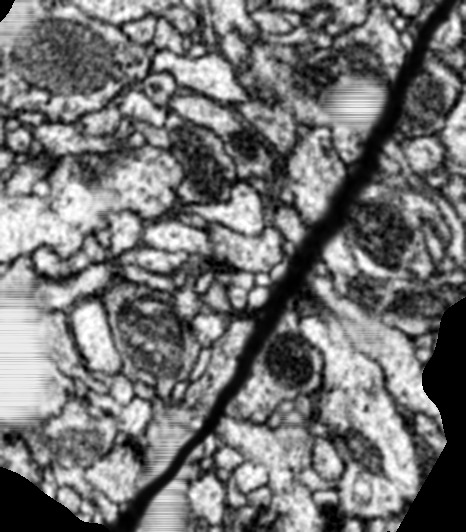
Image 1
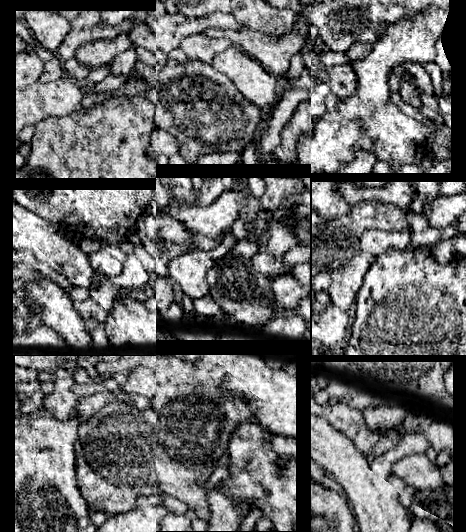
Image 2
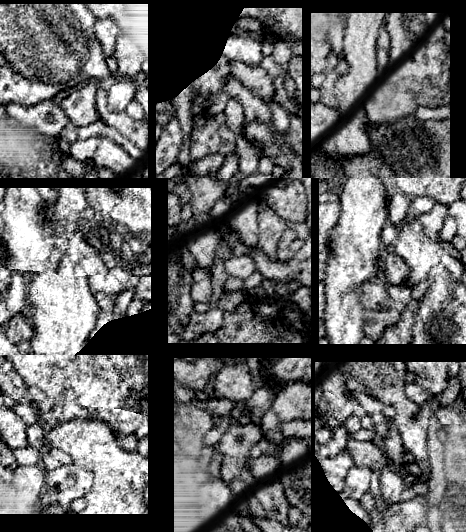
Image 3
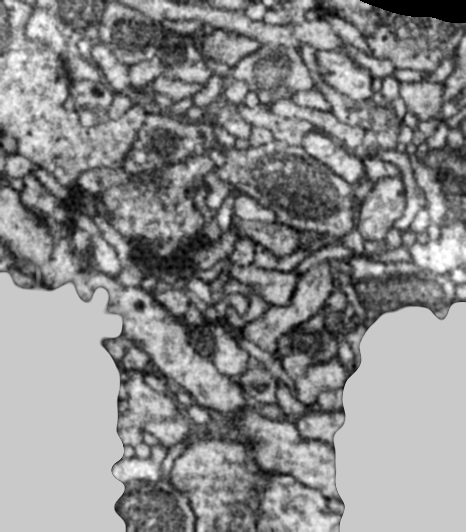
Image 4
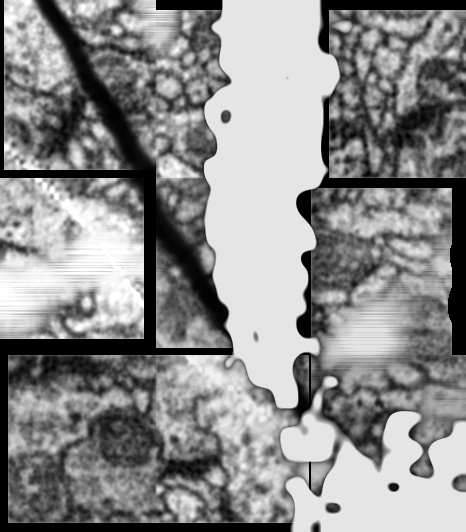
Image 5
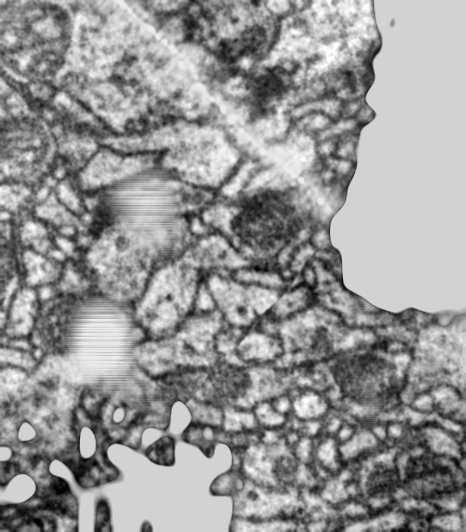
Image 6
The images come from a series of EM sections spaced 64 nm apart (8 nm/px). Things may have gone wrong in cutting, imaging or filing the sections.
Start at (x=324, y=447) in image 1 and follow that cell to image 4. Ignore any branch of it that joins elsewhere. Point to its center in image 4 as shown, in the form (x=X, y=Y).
(x=17, y=167)

